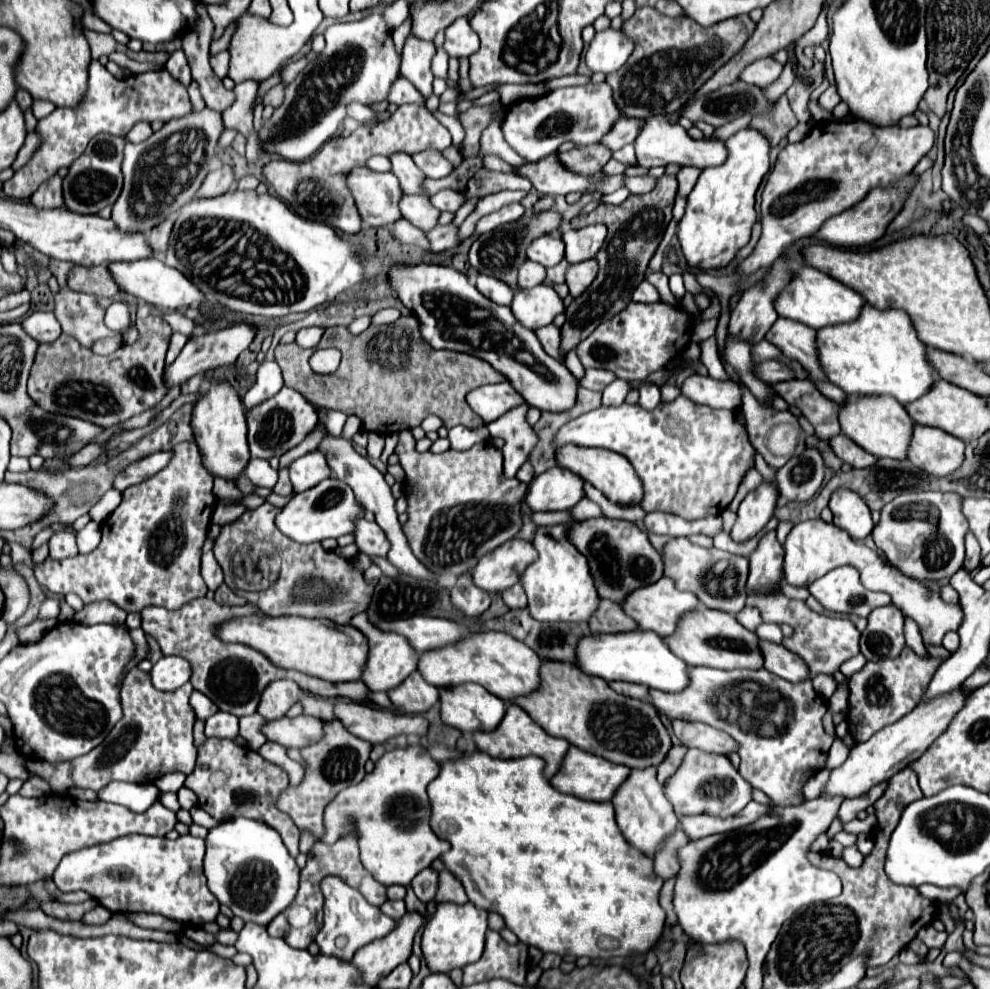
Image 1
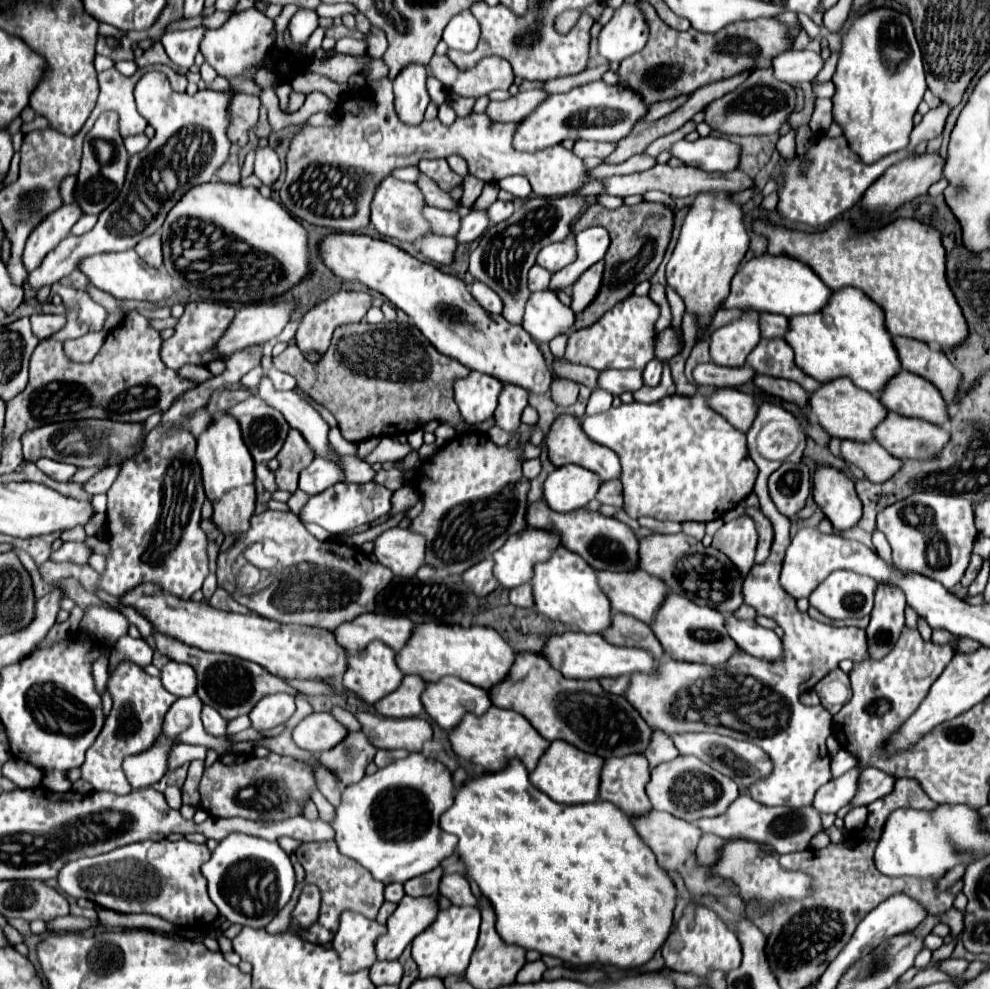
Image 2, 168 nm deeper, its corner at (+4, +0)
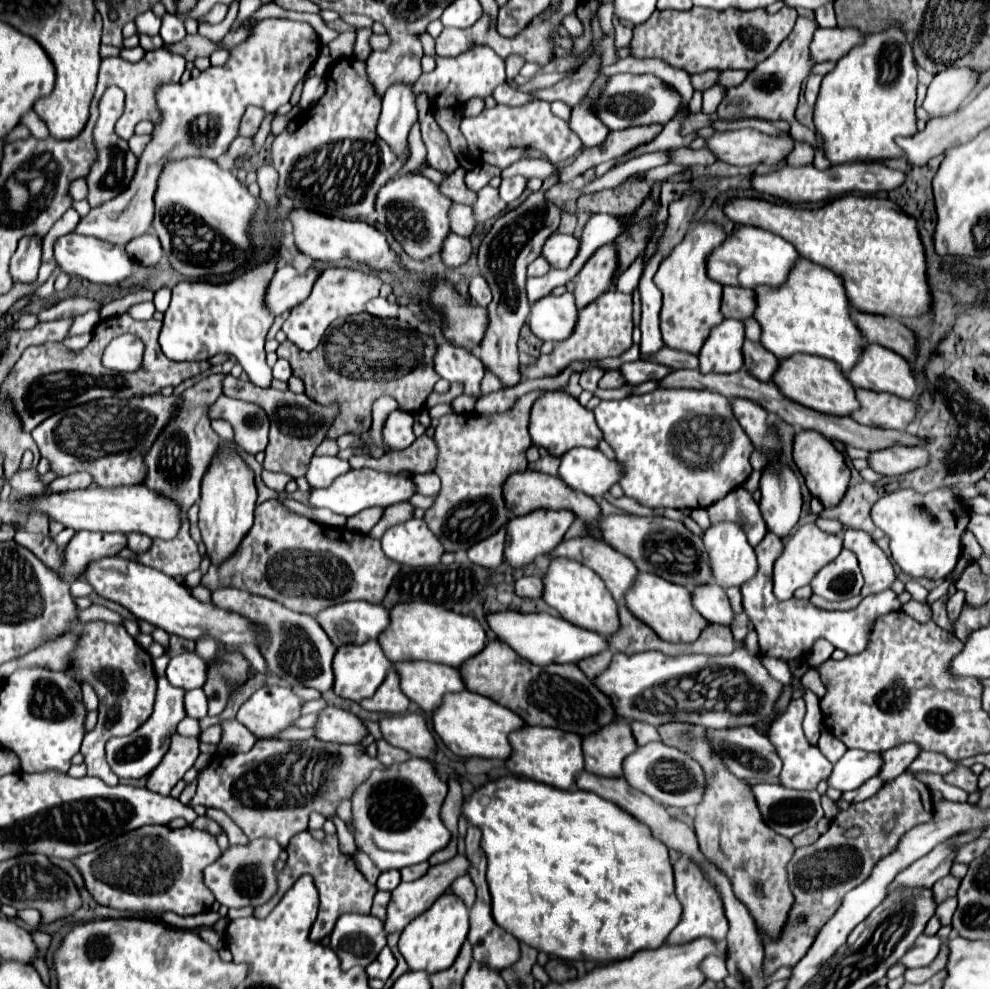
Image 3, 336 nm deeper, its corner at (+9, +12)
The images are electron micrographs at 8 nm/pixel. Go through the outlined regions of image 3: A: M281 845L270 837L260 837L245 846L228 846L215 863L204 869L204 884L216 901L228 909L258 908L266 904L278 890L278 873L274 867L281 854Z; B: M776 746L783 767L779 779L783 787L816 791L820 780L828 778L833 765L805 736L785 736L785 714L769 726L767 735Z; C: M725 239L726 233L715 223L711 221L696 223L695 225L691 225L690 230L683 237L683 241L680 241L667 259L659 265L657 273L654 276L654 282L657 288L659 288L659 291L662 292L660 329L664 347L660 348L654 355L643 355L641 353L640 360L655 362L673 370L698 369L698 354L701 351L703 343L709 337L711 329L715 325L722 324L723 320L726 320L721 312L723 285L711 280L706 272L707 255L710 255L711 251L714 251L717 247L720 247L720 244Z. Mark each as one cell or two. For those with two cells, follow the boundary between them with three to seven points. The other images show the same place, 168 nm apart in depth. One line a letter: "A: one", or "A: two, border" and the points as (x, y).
A: one
B: one
C: two, border (664, 347), (671, 347), (697, 355)

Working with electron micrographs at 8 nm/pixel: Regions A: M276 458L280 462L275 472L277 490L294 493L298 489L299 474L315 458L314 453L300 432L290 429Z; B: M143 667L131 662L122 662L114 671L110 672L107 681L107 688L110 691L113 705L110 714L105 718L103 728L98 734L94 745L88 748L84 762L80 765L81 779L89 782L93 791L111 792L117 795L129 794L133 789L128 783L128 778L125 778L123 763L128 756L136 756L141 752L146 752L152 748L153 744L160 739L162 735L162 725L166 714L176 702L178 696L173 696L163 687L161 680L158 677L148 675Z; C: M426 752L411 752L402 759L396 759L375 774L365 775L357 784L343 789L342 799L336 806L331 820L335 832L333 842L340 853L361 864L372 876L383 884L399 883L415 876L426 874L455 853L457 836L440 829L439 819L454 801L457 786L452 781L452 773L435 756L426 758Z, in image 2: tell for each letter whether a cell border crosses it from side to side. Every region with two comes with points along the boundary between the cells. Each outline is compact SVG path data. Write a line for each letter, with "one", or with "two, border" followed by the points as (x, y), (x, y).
A: one
B: one
C: one

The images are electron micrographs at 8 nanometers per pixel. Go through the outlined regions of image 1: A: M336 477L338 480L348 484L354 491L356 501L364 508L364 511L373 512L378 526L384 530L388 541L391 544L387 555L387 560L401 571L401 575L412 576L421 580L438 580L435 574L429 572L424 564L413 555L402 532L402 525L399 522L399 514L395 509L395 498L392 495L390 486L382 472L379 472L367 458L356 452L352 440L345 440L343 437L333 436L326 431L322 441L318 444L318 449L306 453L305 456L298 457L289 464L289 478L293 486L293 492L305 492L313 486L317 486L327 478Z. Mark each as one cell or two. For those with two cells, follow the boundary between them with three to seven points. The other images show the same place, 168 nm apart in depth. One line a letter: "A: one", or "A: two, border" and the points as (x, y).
A: two, border (317, 450), (325, 457), (333, 476)

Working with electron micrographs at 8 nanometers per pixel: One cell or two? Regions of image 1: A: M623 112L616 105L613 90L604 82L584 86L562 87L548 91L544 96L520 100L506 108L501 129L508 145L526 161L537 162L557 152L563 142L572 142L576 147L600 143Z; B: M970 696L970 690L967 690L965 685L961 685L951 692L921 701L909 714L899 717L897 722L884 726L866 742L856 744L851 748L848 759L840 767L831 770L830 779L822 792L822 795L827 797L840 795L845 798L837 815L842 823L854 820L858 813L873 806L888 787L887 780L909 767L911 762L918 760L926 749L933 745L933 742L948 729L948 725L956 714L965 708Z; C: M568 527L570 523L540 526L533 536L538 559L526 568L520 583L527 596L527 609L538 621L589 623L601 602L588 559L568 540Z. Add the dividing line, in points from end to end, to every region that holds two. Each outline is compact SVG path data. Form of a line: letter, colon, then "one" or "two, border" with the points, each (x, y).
A: one
B: two, border (886, 781), (877, 783), (856, 797), (847, 797), (845, 799)
C: one

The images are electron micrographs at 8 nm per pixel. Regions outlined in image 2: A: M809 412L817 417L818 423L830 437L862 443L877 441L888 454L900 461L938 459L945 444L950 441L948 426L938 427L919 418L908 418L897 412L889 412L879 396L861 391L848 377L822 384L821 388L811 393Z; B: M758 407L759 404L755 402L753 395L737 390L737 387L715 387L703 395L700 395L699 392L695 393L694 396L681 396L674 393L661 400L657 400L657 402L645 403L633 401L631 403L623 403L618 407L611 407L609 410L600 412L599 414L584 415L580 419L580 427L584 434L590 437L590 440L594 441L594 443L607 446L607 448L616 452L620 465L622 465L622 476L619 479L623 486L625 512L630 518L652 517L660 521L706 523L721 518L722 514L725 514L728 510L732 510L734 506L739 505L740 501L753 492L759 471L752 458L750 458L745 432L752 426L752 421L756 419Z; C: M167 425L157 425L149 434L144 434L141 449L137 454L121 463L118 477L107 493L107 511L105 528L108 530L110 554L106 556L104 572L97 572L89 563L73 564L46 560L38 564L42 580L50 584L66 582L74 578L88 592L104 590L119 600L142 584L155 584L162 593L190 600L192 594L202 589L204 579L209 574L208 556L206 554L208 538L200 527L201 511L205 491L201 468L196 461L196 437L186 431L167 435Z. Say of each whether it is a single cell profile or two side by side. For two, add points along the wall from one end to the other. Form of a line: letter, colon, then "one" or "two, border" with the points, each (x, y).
A: two, border (889, 412), (873, 430), (872, 436), (875, 440)
B: two, border (703, 395), (703, 399), (712, 409), (719, 413), (733, 427), (744, 433)
C: one

